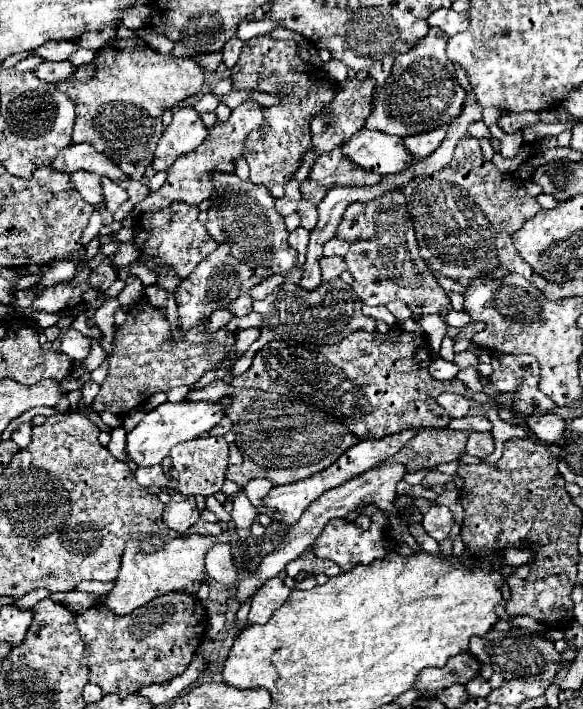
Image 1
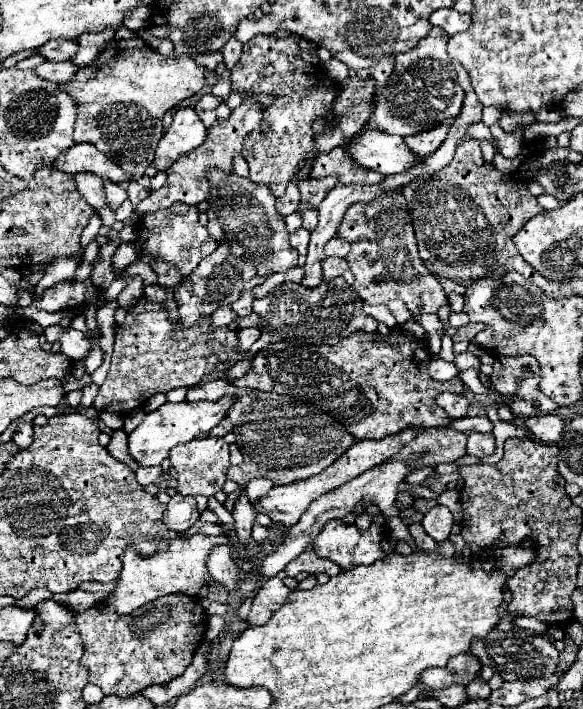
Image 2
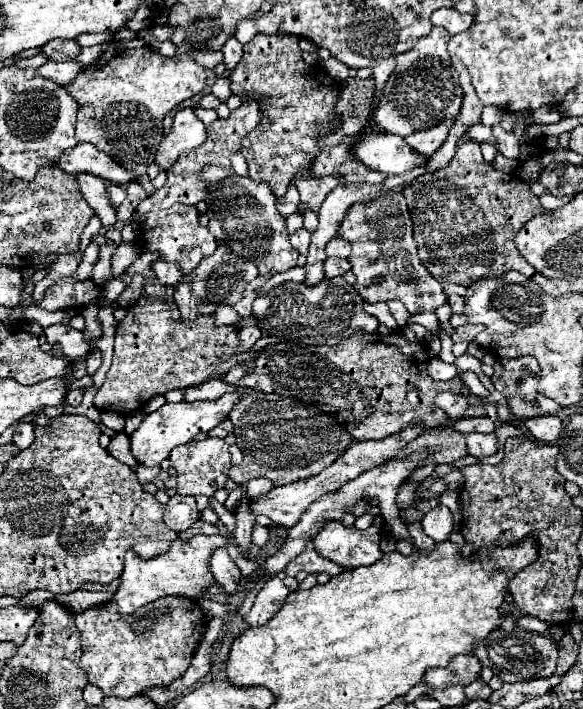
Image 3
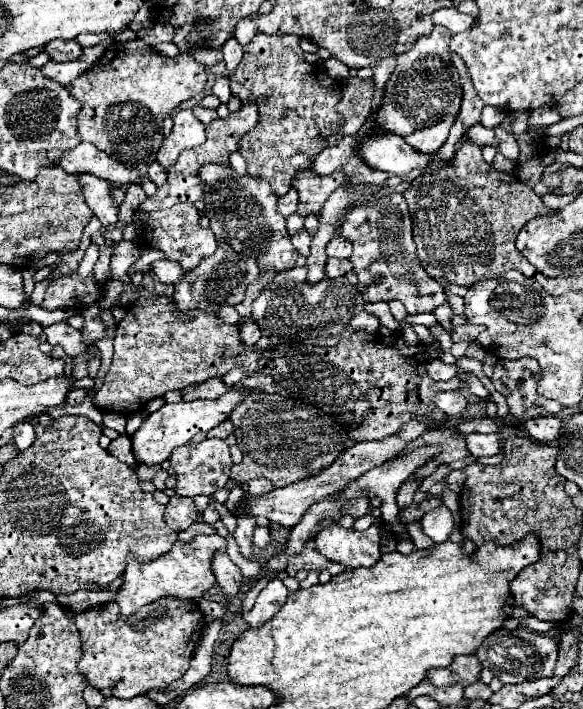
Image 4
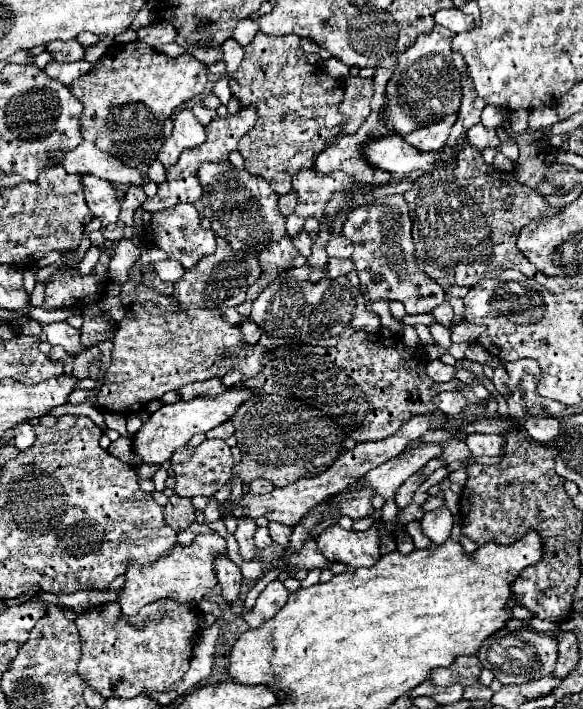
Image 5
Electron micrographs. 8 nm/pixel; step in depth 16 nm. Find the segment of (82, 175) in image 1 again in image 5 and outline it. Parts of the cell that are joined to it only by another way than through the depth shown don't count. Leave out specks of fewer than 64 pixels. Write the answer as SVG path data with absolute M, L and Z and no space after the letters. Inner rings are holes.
M84 174L80 176L82 188L84 188L84 196L86 202L92 210L92 214L104 224L112 224L118 222L118 214L120 214L120 202L116 200L116 190L108 180L96 178L92 174Z

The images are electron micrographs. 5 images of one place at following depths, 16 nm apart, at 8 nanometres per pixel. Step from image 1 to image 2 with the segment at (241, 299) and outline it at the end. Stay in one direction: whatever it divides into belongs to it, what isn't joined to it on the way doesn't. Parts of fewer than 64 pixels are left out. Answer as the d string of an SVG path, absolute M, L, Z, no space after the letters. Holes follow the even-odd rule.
M258 276L256 278L252 278L252 280L248 280L248 284L244 284L244 292L242 292L242 296L240 296L240 300L236 300L234 304L230 304L230 308L238 314L238 316L248 316L250 312L252 312L252 294L250 294L250 290L254 288L254 286L258 286L258 284L262 284L266 278L260 278L258 280Z

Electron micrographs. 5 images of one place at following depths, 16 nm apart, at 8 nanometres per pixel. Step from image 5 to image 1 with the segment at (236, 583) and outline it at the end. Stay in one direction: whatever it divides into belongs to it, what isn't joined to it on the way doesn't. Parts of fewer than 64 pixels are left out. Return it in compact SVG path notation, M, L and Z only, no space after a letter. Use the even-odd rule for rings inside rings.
M214 544L206 554L206 572L210 578L224 582L228 588L236 586L236 568L232 562L230 544Z

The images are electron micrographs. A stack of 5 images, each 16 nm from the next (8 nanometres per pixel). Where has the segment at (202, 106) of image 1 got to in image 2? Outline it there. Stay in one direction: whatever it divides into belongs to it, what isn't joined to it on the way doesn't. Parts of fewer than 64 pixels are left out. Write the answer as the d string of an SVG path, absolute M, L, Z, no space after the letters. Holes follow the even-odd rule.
M204 94L204 96L194 104L194 108L196 108L196 110L214 110L218 104L220 104L220 98L216 98L214 94Z

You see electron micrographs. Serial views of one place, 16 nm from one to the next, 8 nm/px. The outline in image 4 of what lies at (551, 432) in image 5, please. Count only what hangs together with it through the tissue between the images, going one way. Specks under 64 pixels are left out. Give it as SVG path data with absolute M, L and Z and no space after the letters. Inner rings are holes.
M538 416L524 422L528 434L538 442L552 442L560 436L562 422L558 416Z

